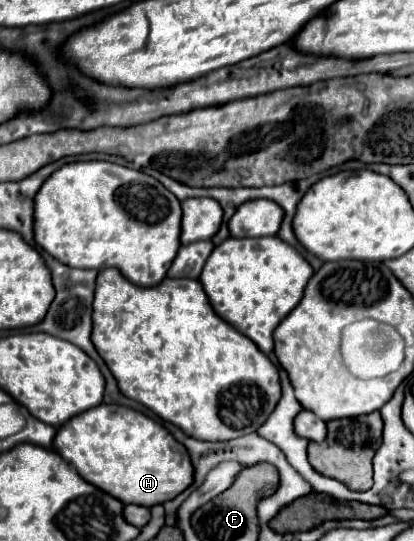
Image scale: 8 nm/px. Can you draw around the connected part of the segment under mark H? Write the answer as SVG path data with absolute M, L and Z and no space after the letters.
M97 405L71 417L57 429L53 449L91 485L121 503L153 507L185 491L193 481L187 449L151 417L123 407Z

